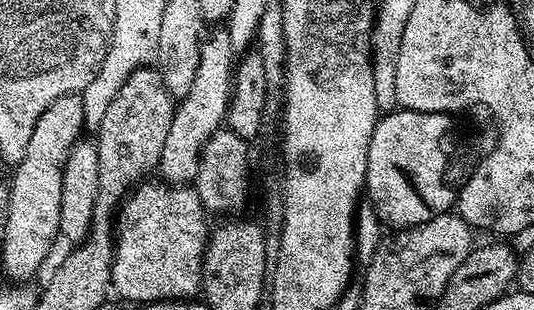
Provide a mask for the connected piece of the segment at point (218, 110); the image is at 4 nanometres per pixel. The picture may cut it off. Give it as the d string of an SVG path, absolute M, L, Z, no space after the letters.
M216 27L200 42L200 62L198 72L194 74L194 83L190 83L190 91L179 100L174 111L174 119L170 119L170 132L166 134L166 147L162 147L162 159L158 173L169 185L184 185L195 182L196 172L200 166L200 156L210 139L225 124L228 116L228 101L232 98L232 83L234 80L234 50L230 43L227 28Z

